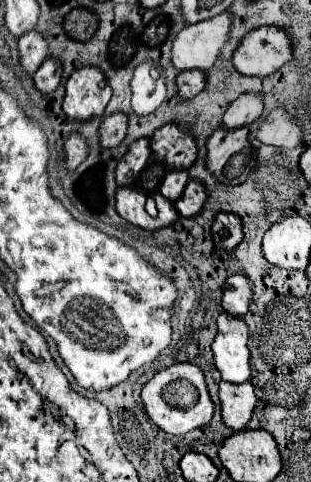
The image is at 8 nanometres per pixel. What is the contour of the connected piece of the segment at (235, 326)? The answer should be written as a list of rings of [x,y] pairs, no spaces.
[[[227,314],[217,318],[217,336],[211,350],[213,364],[225,382],[243,384],[251,378],[247,340],[249,330],[243,318],[231,318]]]

